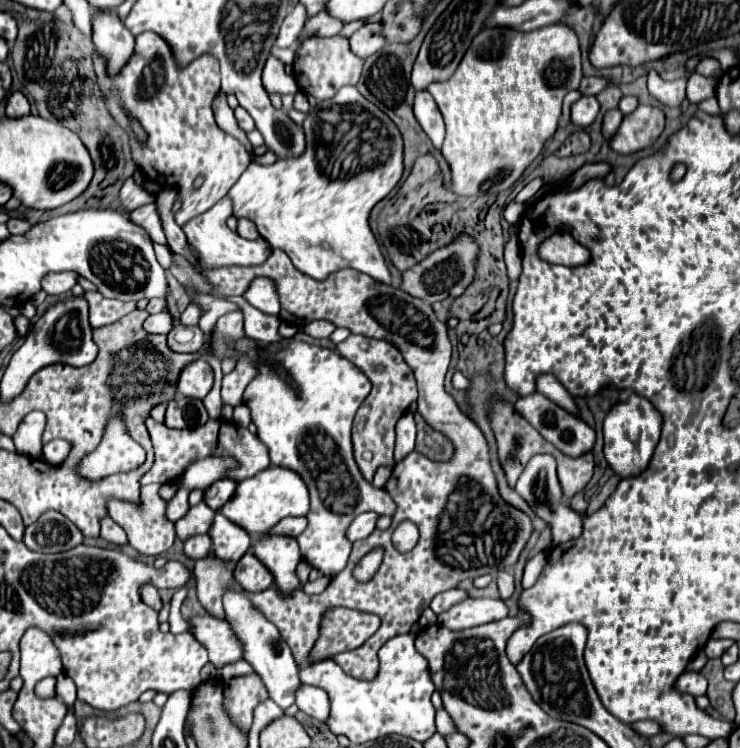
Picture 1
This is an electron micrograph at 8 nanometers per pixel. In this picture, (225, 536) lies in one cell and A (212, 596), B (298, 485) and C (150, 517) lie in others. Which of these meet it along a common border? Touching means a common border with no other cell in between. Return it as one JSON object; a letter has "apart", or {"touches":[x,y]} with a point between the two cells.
{"A":{"touches":[222,560]},"B":{"touches":[236,524]},"C":"apart"}

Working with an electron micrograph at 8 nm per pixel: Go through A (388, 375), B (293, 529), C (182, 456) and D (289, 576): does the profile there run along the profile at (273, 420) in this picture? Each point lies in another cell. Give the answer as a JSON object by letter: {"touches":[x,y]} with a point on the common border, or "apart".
{"A":{"touches":[356,412]},"B":{"touches":[305,527]},"C":{"touches":[266,447]},"D":{"touches":[299,548]}}

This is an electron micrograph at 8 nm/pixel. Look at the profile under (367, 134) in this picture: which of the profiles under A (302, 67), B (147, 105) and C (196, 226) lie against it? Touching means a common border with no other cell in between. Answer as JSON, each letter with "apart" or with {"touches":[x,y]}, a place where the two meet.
{"A":{"touches":[336,92]},"B":{"touches":[238,178]},"C":{"touches":[231,202]}}

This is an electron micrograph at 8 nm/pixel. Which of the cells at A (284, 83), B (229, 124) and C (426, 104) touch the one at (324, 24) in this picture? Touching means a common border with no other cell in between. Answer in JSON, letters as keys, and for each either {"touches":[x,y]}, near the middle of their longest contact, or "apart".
{"A":"apart","B":"apart","C":"apart"}

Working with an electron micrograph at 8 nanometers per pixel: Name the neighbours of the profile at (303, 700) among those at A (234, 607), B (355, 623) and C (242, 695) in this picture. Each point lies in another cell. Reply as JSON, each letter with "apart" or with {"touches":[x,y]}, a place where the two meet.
{"A":{"touches":[295,693]},"B":"apart","C":"apart"}

